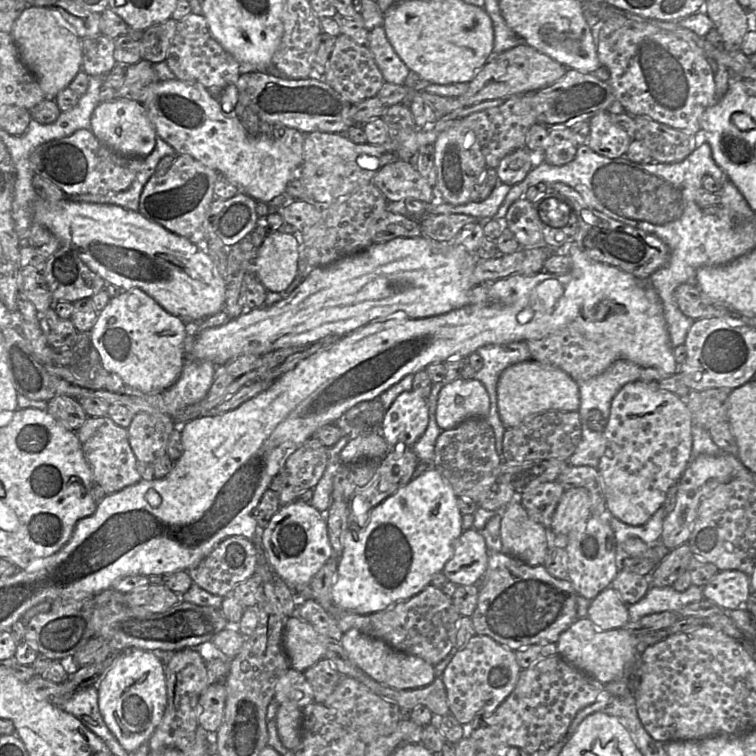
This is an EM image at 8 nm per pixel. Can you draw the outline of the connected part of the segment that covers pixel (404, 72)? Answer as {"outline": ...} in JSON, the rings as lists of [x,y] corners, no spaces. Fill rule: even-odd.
{"outline":[[[383,25],[370,31],[368,47],[383,75],[384,81],[403,85],[410,70],[387,39]]]}

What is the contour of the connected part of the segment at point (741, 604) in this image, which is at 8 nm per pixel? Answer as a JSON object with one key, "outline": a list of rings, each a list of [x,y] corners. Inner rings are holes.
{"outline":[[[738,570],[719,571],[702,587],[704,599],[713,601],[725,610],[746,609],[747,599],[752,594],[750,580],[750,576]]]}

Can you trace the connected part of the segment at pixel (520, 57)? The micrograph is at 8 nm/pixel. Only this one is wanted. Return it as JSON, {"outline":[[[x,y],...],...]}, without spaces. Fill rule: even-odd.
{"outline":[[[523,43],[500,54],[492,55],[468,83],[468,90],[458,99],[464,107],[468,107],[516,94],[534,93],[556,82],[566,71],[567,67],[564,65]]]}

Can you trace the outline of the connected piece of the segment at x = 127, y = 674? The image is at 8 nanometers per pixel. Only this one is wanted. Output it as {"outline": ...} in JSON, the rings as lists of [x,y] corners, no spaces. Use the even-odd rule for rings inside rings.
{"outline":[[[134,648],[119,652],[97,690],[101,716],[123,749],[134,751],[150,739],[167,704],[165,667],[153,651]]]}

